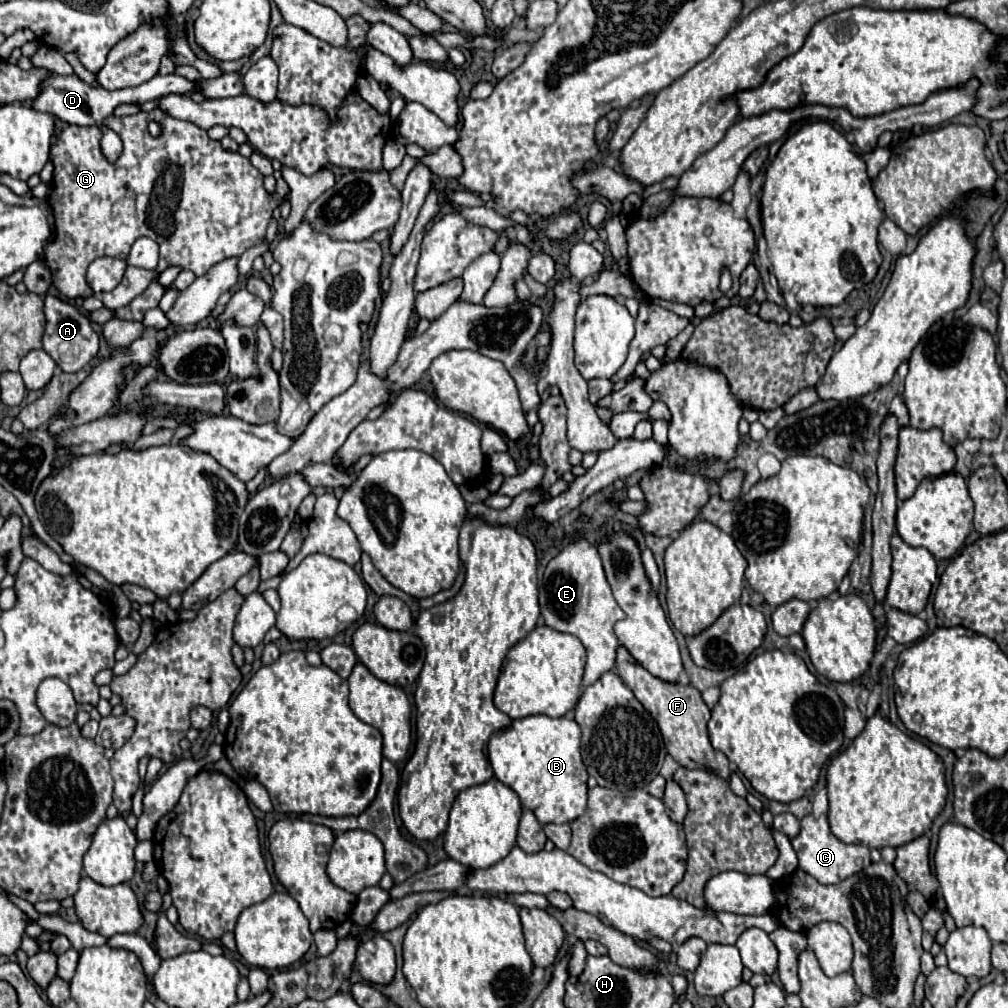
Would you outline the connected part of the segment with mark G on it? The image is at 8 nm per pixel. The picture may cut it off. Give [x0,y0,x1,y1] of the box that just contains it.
[45,109,281,309]

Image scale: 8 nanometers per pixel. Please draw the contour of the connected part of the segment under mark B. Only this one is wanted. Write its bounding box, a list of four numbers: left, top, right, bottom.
[487,715,587,825]

